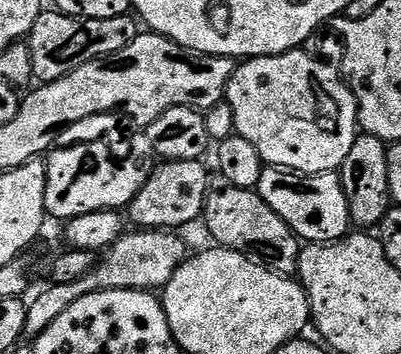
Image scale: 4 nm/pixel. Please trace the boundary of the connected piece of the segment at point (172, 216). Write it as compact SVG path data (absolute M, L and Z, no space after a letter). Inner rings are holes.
M168 160L159 163L159 168L147 175L142 189L134 195L134 200L128 206L128 220L134 223L138 230L182 230L185 224L201 217L206 210L206 196L212 187L210 172L202 160Z

